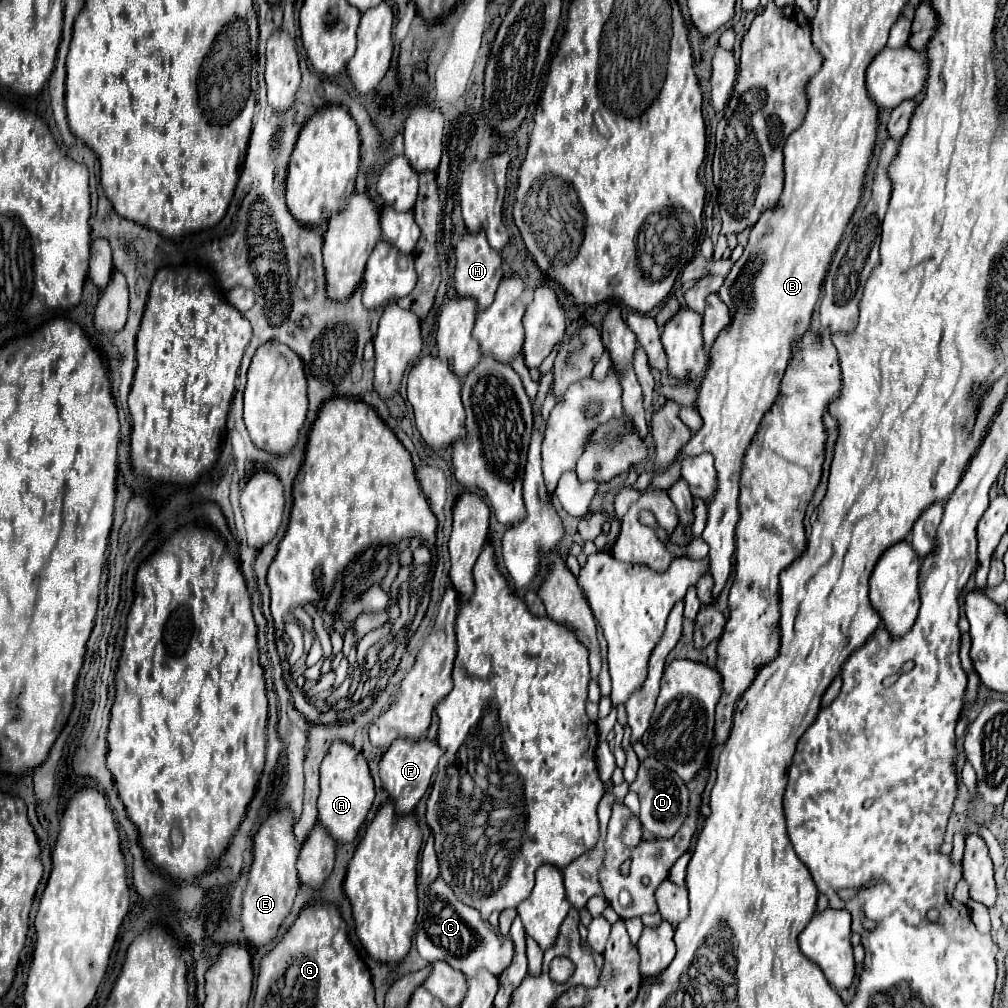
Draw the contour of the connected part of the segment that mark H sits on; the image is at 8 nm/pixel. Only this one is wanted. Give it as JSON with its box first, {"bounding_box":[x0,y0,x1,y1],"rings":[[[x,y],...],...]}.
{"bounding_box":[455,231,503,309],"rings":[[[477,231],[477,233],[467,233],[455,247],[455,255],[457,255],[457,267],[455,267],[455,289],[459,295],[465,297],[473,297],[479,305],[479,309],[489,307],[489,303],[493,303],[495,291],[499,281],[503,279],[503,261],[501,255],[497,251],[493,251],[485,239],[485,231]]]}

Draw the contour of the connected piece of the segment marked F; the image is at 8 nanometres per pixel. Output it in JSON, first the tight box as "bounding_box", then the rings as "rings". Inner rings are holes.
{"bounding_box":[379,739,445,815],"rings":[[[395,739],[391,743],[391,747],[383,753],[381,763],[379,763],[379,777],[381,777],[387,793],[393,797],[397,813],[407,815],[415,809],[419,799],[427,793],[431,775],[437,771],[437,763],[443,753],[445,751],[437,745],[437,741],[429,741],[429,739],[419,739],[419,741]]]}

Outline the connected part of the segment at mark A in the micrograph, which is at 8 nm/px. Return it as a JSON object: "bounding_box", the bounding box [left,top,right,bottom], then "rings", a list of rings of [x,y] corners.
{"bounding_box":[319,741,375,843],"rings":[[[333,741],[321,763],[321,795],[319,795],[319,823],[333,835],[335,841],[351,843],[357,837],[361,823],[367,817],[375,797],[373,779],[365,757],[345,741]]]}

